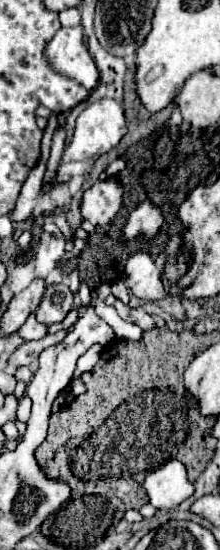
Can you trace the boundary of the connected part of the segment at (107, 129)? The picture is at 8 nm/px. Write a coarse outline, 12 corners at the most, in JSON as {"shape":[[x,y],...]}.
{"shape":[[101,98],[75,122],[55,182],[85,174],[125,136],[123,106]]}

